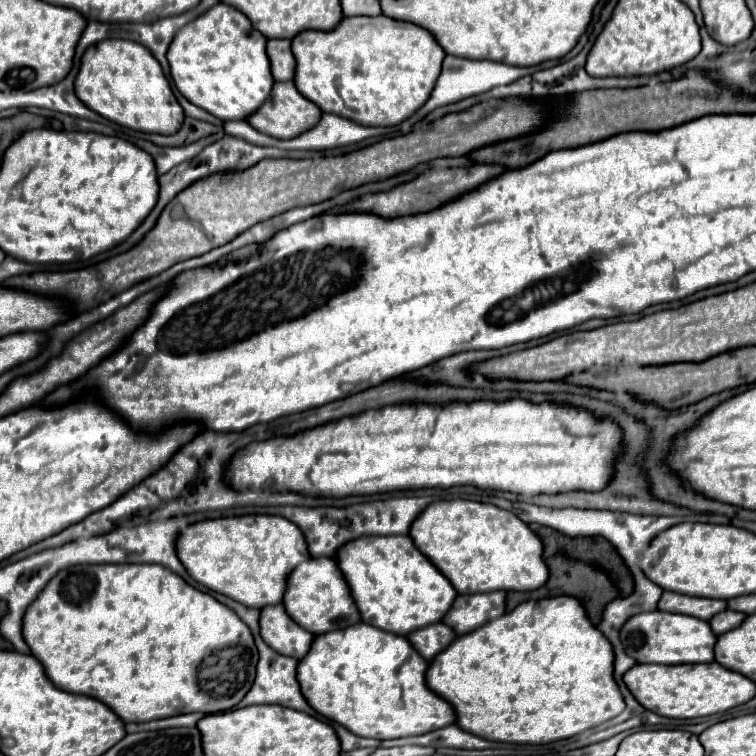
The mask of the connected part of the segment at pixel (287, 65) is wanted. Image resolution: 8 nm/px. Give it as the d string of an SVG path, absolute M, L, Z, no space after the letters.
M267 40L267 56L271 62L271 74L277 82L293 80L295 58L289 40Z

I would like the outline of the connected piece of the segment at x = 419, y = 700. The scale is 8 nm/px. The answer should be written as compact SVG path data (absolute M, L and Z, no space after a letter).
M361 622L345 630L317 634L309 652L297 664L297 682L301 686L301 694L317 714L345 726L355 736L387 740L427 734L455 722L453 708L427 688L425 670L427 660L415 652L405 636L389 634Z

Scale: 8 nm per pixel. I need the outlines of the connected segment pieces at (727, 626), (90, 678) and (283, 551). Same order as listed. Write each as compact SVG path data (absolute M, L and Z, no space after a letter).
M723 610L723 612L715 614L715 616L709 620L709 626L711 626L711 630L719 636L719 634L731 630L731 628L737 628L737 624L739 624L743 618L745 618L745 614L741 614L741 612Z
M79 564L57 572L47 582L47 586L39 592L39 596L29 604L23 616L23 638L31 648L31 654L41 662L47 678L59 690L91 696L107 704L123 722L149 722L149 720L169 718L169 716L179 716L189 712L201 712L201 714L225 712L241 702L241 698L249 692L255 680L257 648L253 644L253 636L249 628L239 620L239 616L233 610L217 602L213 596L189 586L181 576L173 574L169 568L161 564Z
M249 514L215 520L201 520L185 526L177 540L175 552L191 578L249 608L281 604L287 574L297 564L309 560L307 542L295 524L283 516Z

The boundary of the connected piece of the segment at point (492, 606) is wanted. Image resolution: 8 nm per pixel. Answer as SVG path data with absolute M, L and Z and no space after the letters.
M483 592L483 594L459 594L453 606L443 616L443 624L453 628L455 634L467 634L489 620L503 616L505 612L505 592Z

